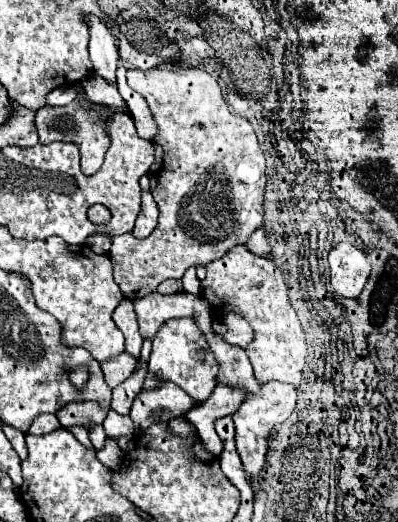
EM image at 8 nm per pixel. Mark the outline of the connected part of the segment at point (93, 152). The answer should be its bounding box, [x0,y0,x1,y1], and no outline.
[36,103,108,175]

